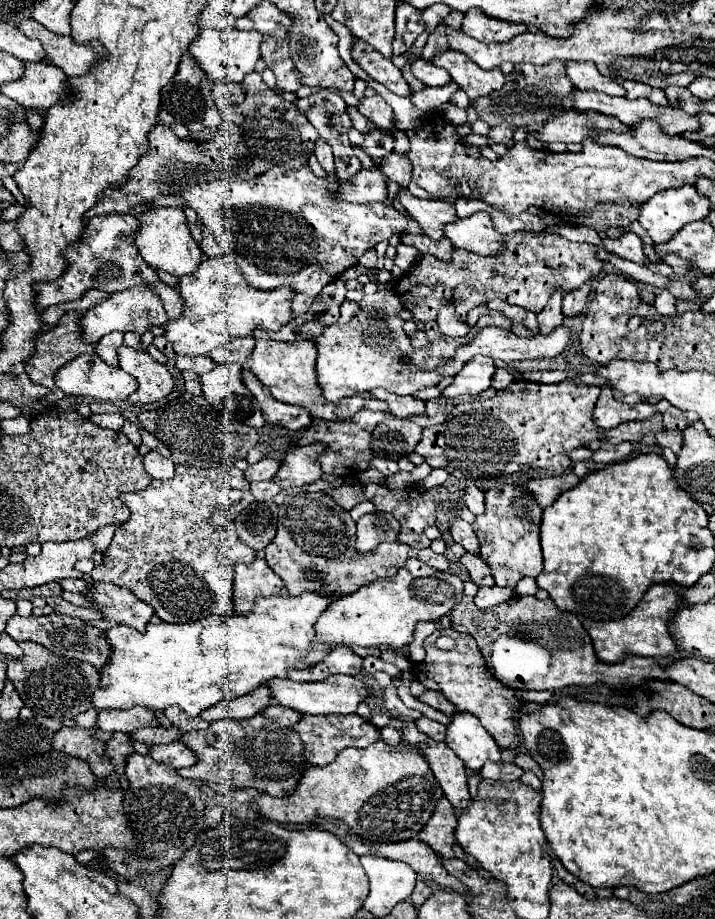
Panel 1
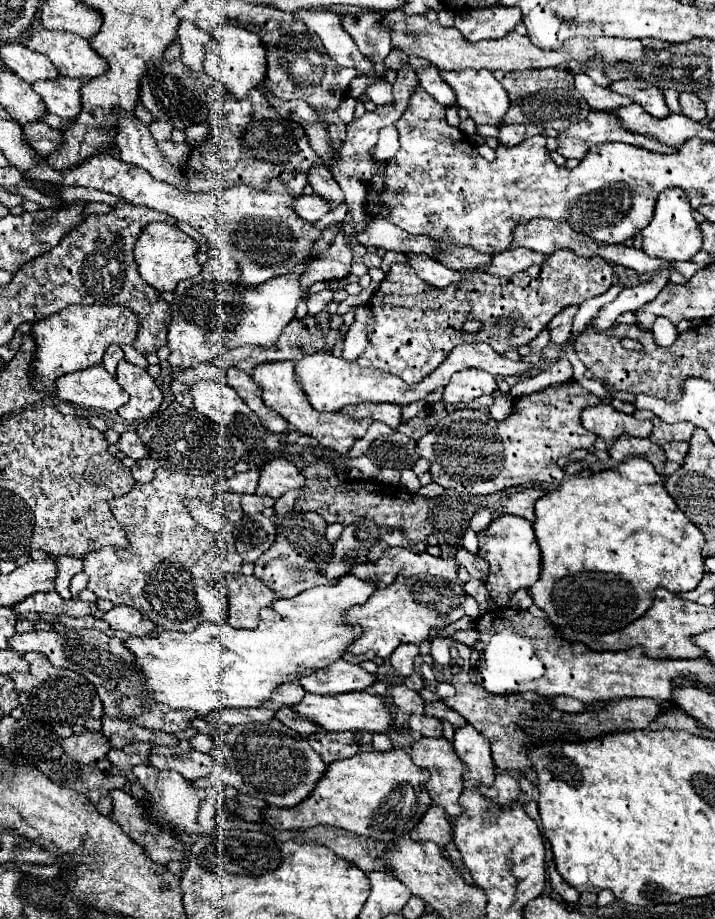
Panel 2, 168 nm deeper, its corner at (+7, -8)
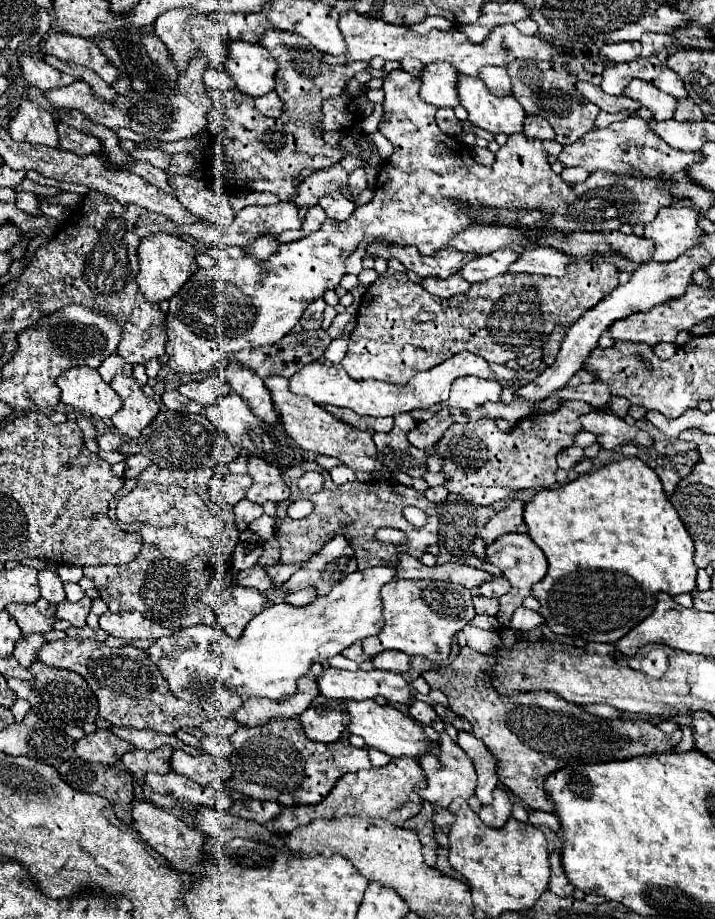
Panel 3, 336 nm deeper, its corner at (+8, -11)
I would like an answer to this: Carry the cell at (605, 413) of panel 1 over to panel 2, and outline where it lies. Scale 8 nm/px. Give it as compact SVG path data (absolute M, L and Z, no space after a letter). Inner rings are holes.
M610 404L588 406L582 412L582 426L604 440L616 440L622 434L648 438L652 432L650 420L636 420L630 414L614 410Z

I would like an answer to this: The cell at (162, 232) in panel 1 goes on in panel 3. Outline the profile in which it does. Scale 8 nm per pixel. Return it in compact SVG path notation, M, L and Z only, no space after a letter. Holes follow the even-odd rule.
M151 233L141 241L137 251L141 261L137 283L145 299L151 303L161 303L171 299L185 285L185 281L199 269L195 263L195 247L183 241L181 237L171 237L167 233Z

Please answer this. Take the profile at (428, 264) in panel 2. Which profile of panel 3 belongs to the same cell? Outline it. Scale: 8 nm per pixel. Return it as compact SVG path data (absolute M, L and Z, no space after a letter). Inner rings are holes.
M451 275L449 279L435 279L435 277L425 277L421 281L423 289L427 289L431 295L437 295L437 297L453 297L453 295L459 295L459 293L467 293L469 291L469 283L459 275Z

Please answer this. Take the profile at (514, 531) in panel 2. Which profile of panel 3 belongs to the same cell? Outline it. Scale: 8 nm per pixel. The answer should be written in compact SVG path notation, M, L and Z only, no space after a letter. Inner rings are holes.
M509 533L499 537L493 545L487 547L487 561L503 569L503 577L511 583L511 593L501 597L501 611L505 615L511 615L517 607L521 607L523 599L531 595L531 587L541 581L547 573L547 559L545 553L531 541L527 533Z

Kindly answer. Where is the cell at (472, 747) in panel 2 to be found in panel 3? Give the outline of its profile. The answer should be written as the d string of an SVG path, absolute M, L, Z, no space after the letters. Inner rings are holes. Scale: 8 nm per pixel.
M459 733L457 745L467 753L467 757L473 761L477 769L477 791L481 805L489 805L493 799L493 789L499 785L497 777L497 759L491 755L491 751L473 735L473 733Z

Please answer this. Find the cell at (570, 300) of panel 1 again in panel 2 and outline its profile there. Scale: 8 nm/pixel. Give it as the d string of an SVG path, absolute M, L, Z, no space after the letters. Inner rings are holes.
M568 306L564 308L564 312L558 312L552 322L548 324L550 330L550 340L556 344L564 344L570 338L570 330L572 330L572 320L578 312L578 306Z

